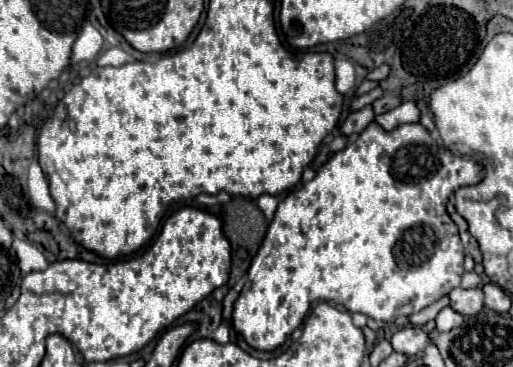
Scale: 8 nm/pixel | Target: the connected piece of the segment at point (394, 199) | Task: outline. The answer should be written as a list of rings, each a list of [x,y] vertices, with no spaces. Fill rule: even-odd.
[[[372,121],[356,139],[352,139],[342,151],[334,153],[316,173],[314,179],[306,181],[302,185],[300,191],[292,191],[288,193],[280,203],[278,209],[274,213],[274,219],[268,227],[268,233],[264,237],[264,243],[260,247],[260,251],[256,253],[250,269],[248,269],[248,283],[242,289],[238,301],[234,303],[234,315],[232,315],[232,325],[234,329],[244,337],[244,341],[258,349],[258,351],[274,351],[276,347],[280,347],[290,335],[292,331],[302,323],[304,315],[308,313],[312,301],[332,301],[332,303],[340,303],[344,305],[350,313],[364,313],[368,317],[372,317],[374,321],[382,321],[382,323],[392,323],[396,317],[400,315],[412,315],[424,307],[428,307],[430,303],[438,301],[442,295],[448,295],[454,287],[460,285],[462,273],[464,273],[464,247],[460,243],[458,227],[448,211],[446,211],[446,201],[450,197],[452,191],[464,187],[464,185],[476,185],[478,181],[482,181],[484,177],[484,167],[472,159],[464,159],[460,155],[454,155],[450,151],[442,151],[434,139],[430,137],[428,129],[422,123],[404,123],[398,125],[392,131],[382,129],[376,121]]]

